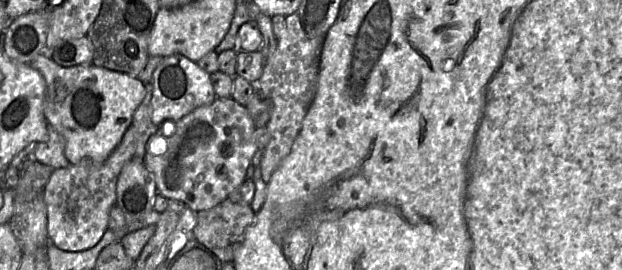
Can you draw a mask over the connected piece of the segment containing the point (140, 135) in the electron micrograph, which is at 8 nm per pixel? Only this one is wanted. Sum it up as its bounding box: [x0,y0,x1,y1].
[132,82,159,160]

